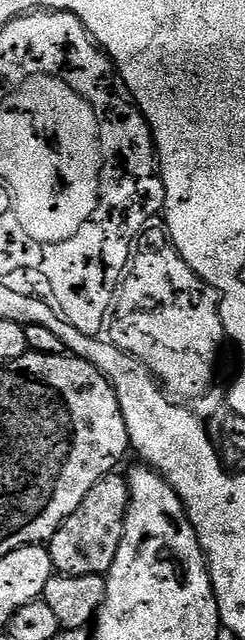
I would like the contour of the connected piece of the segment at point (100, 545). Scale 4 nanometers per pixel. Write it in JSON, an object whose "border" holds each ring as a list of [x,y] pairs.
{"border":[[[114,471],[101,477],[99,483],[95,483],[95,487],[91,487],[91,491],[83,495],[83,503],[79,503],[79,507],[71,511],[69,518],[47,542],[56,572],[67,575],[108,574],[123,539],[123,527],[129,506],[129,482],[119,474],[120,472]]]}

